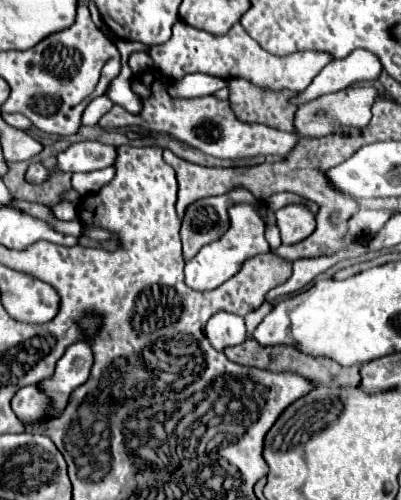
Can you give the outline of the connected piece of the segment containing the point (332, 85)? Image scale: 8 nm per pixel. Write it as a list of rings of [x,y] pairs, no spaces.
[[[354,50],[348,58],[332,60],[328,66],[320,70],[320,74],[312,80],[312,84],[292,98],[294,106],[302,106],[312,98],[320,98],[322,94],[344,90],[354,82],[376,80],[382,71],[380,60],[366,50]]]

